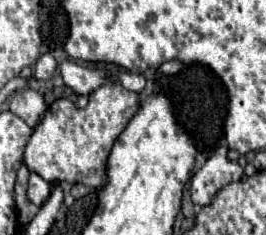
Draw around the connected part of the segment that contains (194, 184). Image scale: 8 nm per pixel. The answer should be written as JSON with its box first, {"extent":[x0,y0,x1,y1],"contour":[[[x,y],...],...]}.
{"extent":[191,146,243,204],"contour":[[[221,146],[191,178],[191,200],[195,204],[209,204],[219,188],[243,176],[243,168],[227,158],[227,148]]]}

